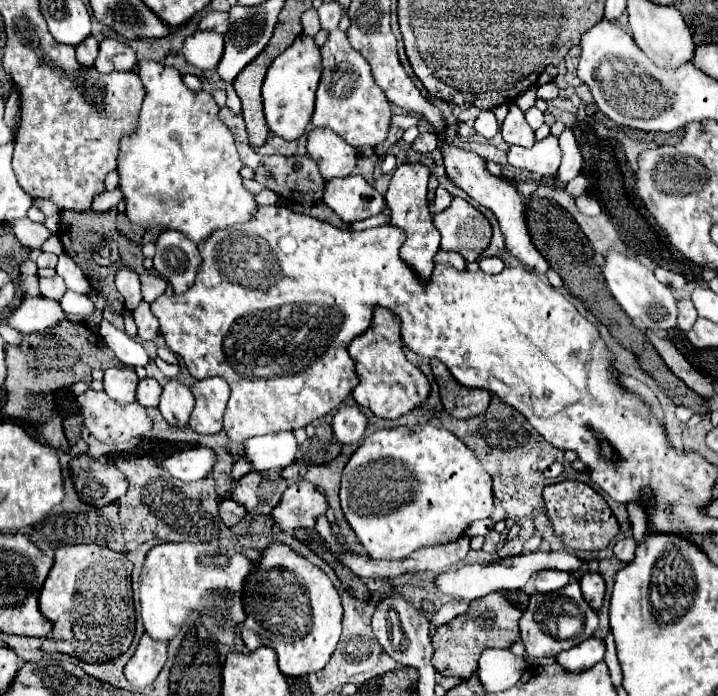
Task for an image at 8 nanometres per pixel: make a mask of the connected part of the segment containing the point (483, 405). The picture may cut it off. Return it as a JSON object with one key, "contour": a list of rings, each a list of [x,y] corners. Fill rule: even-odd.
{"contour":[[[432,360],[432,374],[440,388],[440,400],[444,410],[454,418],[472,418],[484,412],[490,404],[490,394],[480,388],[464,388],[456,384],[454,376],[440,364],[440,360]]]}

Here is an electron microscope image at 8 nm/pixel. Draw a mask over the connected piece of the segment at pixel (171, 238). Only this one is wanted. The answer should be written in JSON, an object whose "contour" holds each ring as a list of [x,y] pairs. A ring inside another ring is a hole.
{"contour":[[[166,230],[156,242],[154,268],[156,272],[174,286],[174,292],[180,294],[188,290],[200,266],[200,252],[192,240],[188,240],[178,230]]]}

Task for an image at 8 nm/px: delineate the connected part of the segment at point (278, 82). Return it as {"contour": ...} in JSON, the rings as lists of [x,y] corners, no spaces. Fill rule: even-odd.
{"contour":[[[298,36],[268,68],[264,86],[262,86],[262,98],[264,98],[264,114],[268,128],[284,138],[284,140],[298,140],[312,118],[314,112],[314,94],[320,82],[322,74],[322,56],[320,46],[316,46],[312,36]]]}

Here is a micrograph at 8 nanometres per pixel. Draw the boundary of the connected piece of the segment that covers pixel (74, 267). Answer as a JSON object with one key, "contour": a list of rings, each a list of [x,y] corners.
{"contour":[[[60,254],[56,268],[58,268],[58,272],[62,272],[62,278],[70,286],[70,290],[80,292],[80,294],[86,294],[86,296],[92,294],[92,288],[90,288],[88,278],[84,276],[84,272],[80,270],[80,266],[68,254]]]}

